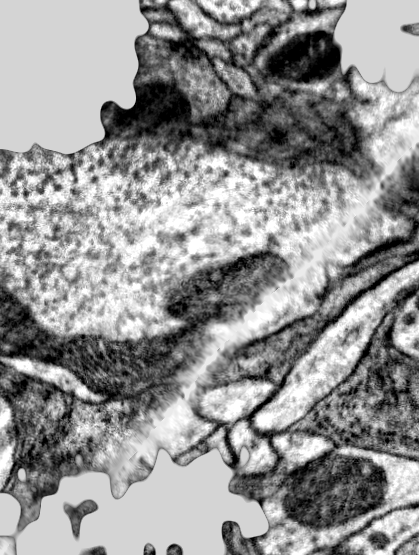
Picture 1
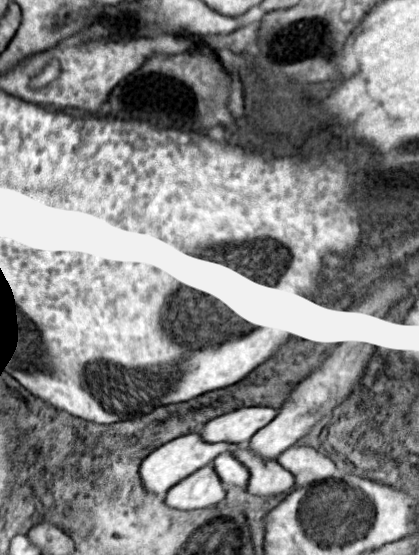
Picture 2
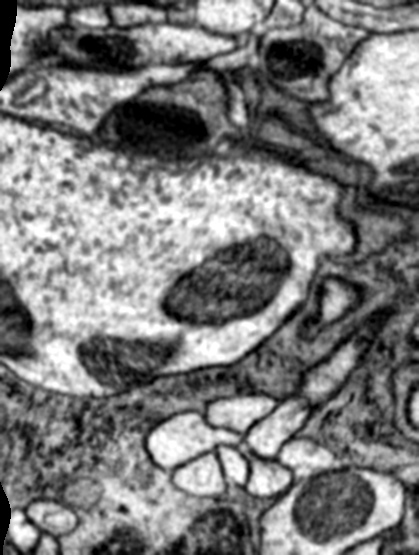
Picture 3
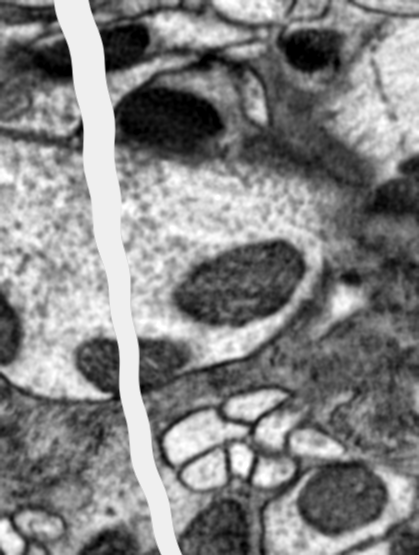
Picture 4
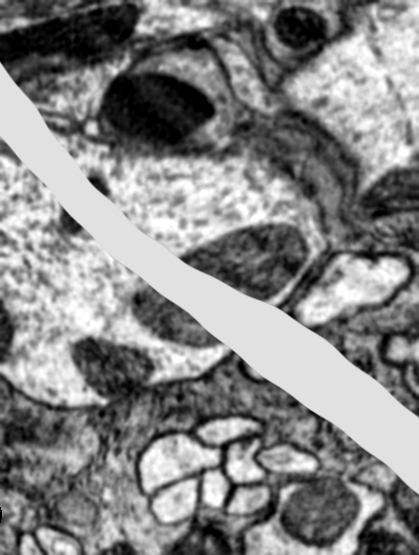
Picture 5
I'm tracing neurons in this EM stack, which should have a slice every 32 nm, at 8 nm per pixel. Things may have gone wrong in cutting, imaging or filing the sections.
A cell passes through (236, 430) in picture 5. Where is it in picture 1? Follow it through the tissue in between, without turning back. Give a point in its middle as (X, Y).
(242, 398)

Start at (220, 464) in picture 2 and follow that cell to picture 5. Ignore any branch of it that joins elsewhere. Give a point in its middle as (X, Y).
(216, 487)

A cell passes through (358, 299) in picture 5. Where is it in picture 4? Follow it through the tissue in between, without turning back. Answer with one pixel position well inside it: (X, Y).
(342, 297)

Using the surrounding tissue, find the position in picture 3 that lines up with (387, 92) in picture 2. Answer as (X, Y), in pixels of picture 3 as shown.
(383, 120)

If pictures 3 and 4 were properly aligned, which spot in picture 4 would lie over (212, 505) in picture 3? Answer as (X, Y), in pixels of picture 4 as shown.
(215, 497)

